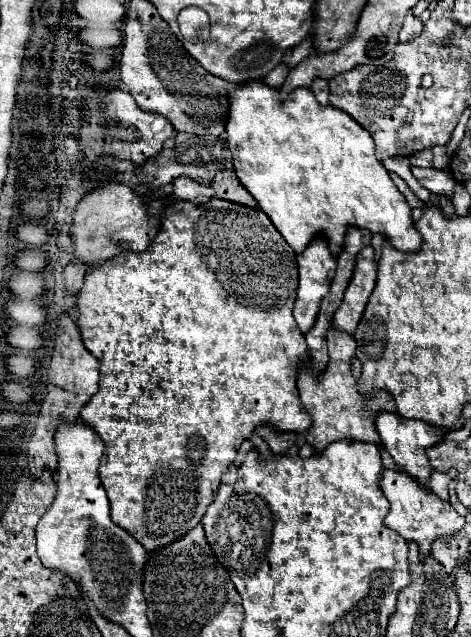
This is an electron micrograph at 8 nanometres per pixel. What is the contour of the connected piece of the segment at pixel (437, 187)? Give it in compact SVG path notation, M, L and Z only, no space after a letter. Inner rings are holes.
M411 168L413 176L419 180L421 186L431 190L437 196L445 196L447 200L453 198L455 192L455 180L449 172L441 172L435 168Z

